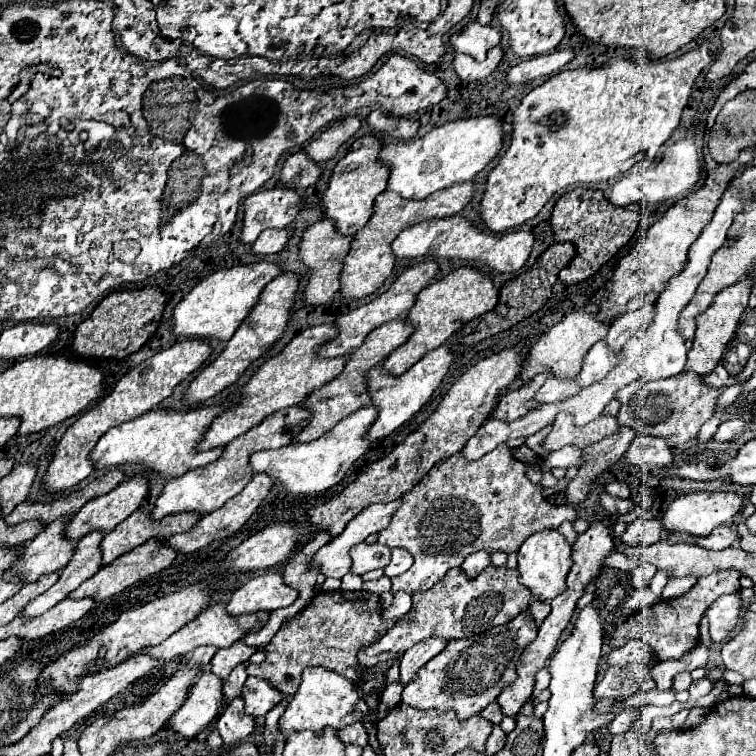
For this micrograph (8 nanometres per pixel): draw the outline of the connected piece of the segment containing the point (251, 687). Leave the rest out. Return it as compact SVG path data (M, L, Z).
M248 677L242 687L242 699L246 701L246 715L264 717L282 699L282 693L266 679Z

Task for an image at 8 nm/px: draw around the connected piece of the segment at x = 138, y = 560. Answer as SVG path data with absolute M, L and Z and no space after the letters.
M150 539L150 541L146 541L144 545L140 545L140 547L132 549L132 551L128 551L128 553L124 553L122 557L118 557L112 565L100 567L98 573L94 573L94 577L86 579L86 581L84 581L78 589L74 589L68 597L70 597L70 599L90 597L90 599L94 599L94 601L102 601L102 599L106 599L106 597L112 597L112 595L124 591L124 589L130 587L132 583L136 583L136 581L140 581L140 579L144 579L144 577L148 577L148 575L154 575L154 573L166 569L166 567L174 561L174 557L176 557L174 549L166 549L166 543L164 543L164 541L154 541L154 539Z

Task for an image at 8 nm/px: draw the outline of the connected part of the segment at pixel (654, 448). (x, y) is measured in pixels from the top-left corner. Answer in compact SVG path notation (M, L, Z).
M638 435L628 451L624 453L624 459L638 467L664 467L674 461L672 449L668 447L668 441L664 437L656 435Z

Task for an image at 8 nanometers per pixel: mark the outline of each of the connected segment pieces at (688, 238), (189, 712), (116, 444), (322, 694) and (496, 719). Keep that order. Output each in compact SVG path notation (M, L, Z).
M740 163L708 167L706 183L698 191L676 201L666 211L666 215L650 227L646 237L632 247L632 251L620 261L618 269L614 271L614 283L608 287L610 295L608 299L602 301L602 307L598 313L602 321L612 323L618 315L626 311L636 311L644 305L654 305L658 295L666 289L666 283L686 267L690 245L698 239L702 229L710 223L714 209L718 207L718 199L722 197L722 191L726 191L738 167Z
M204 671L202 677L190 687L186 703L170 717L168 725L186 739L196 737L208 725L216 721L226 705L226 695L222 691L224 681L212 671Z
M222 405L202 407L198 411L180 411L170 413L164 409L152 409L144 415L140 415L134 421L122 423L114 429L108 429L102 439L98 439L96 447L90 451L90 461L94 463L96 471L120 467L120 465L144 465L150 467L150 471L160 473L164 479L182 477L192 469L204 467L218 459L222 453L222 447L210 449L210 451L196 451L196 441L202 437L210 421L220 413Z
M306 667L302 673L302 685L298 693L290 699L284 715L280 717L280 729L284 735L290 731L322 731L322 727L330 725L334 729L342 729L350 723L362 721L368 713L368 705L358 693L358 687L342 675L328 671L324 667Z
M492 701L484 711L482 711L482 717L484 719L488 719L490 723L500 723L502 721L502 717L504 717L504 713L502 713L502 707L500 707L500 703L498 701Z

